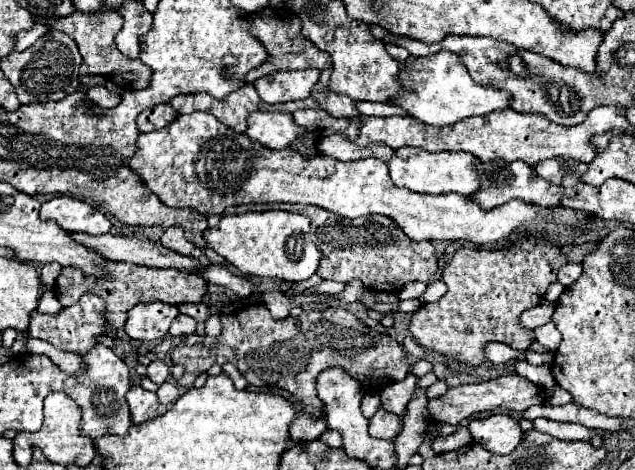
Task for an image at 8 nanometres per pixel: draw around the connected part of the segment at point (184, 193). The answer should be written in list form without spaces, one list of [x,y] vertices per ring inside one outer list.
[[[193,112],[189,116],[177,116],[173,124],[167,128],[139,134],[137,140],[137,154],[129,160],[129,166],[143,176],[147,188],[171,208],[193,208],[203,216],[221,214],[227,206],[241,206],[241,204],[263,204],[263,202],[291,202],[291,204],[313,204],[321,206],[341,218],[361,218],[367,214],[383,214],[393,218],[399,228],[415,242],[421,240],[465,240],[477,246],[507,246],[519,234],[521,226],[533,226],[537,220],[553,222],[563,226],[567,232],[585,232],[587,228],[587,214],[581,210],[569,210],[563,206],[557,208],[541,208],[529,204],[525,200],[511,200],[493,210],[483,210],[477,202],[469,200],[461,194],[445,194],[445,196],[425,196],[415,194],[403,188],[397,188],[389,178],[389,168],[385,162],[377,158],[363,158],[353,162],[341,162],[323,154],[313,158],[301,156],[299,152],[285,148],[285,150],[269,150],[261,146],[257,140],[251,140],[247,134],[237,134],[219,122],[209,112]]]

